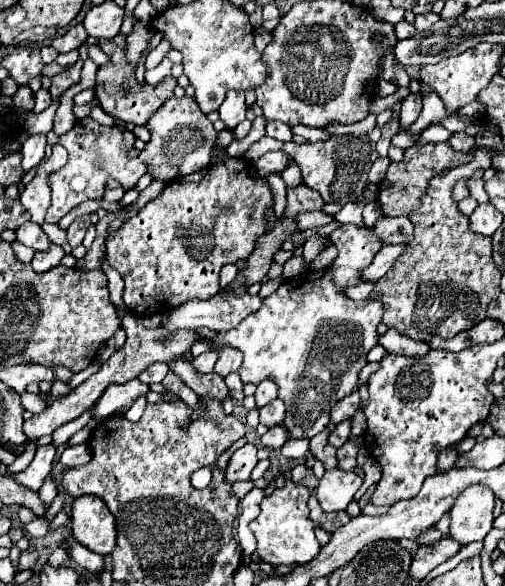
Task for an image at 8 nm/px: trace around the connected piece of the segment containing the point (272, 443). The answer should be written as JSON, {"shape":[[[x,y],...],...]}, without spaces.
{"shape":[[[275,426],[275,428],[267,430],[267,434],[261,436],[261,444],[263,444],[265,448],[277,450],[277,448],[281,448],[281,446],[285,444],[285,436],[287,436],[285,428],[283,428],[283,426]]]}

